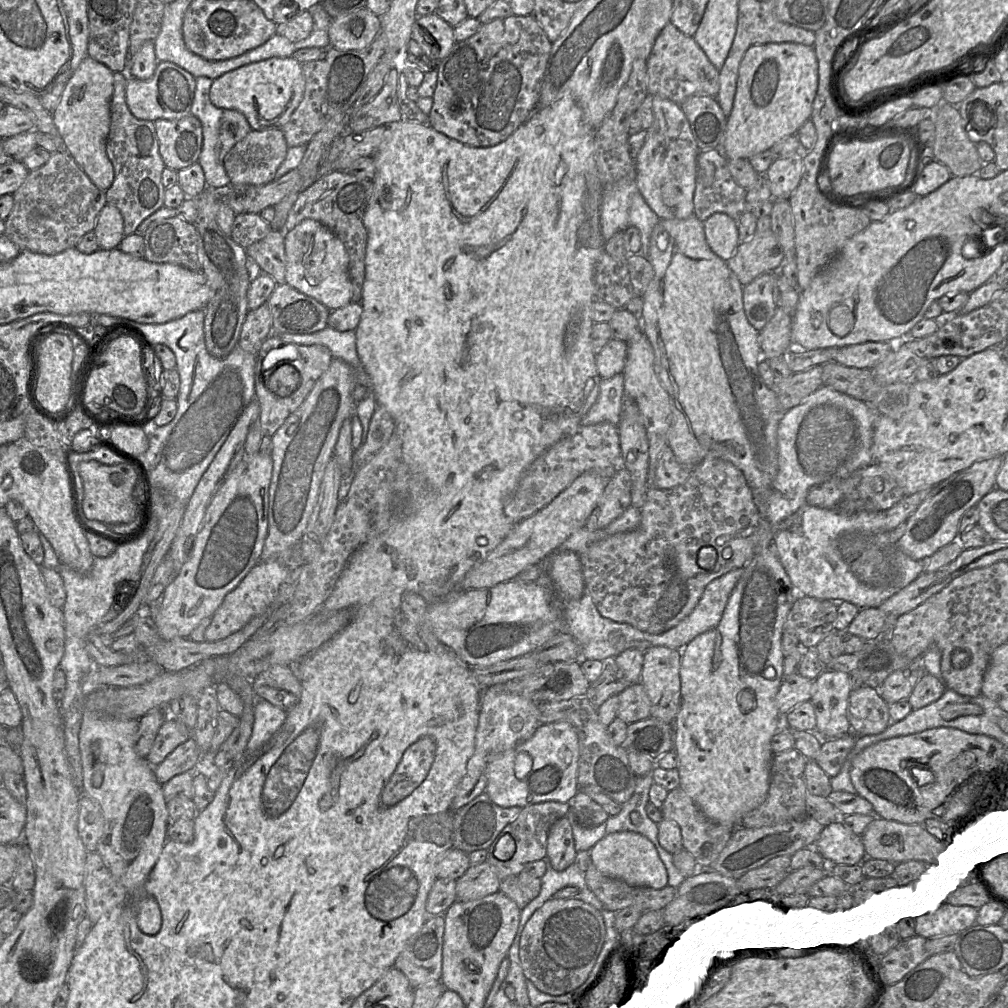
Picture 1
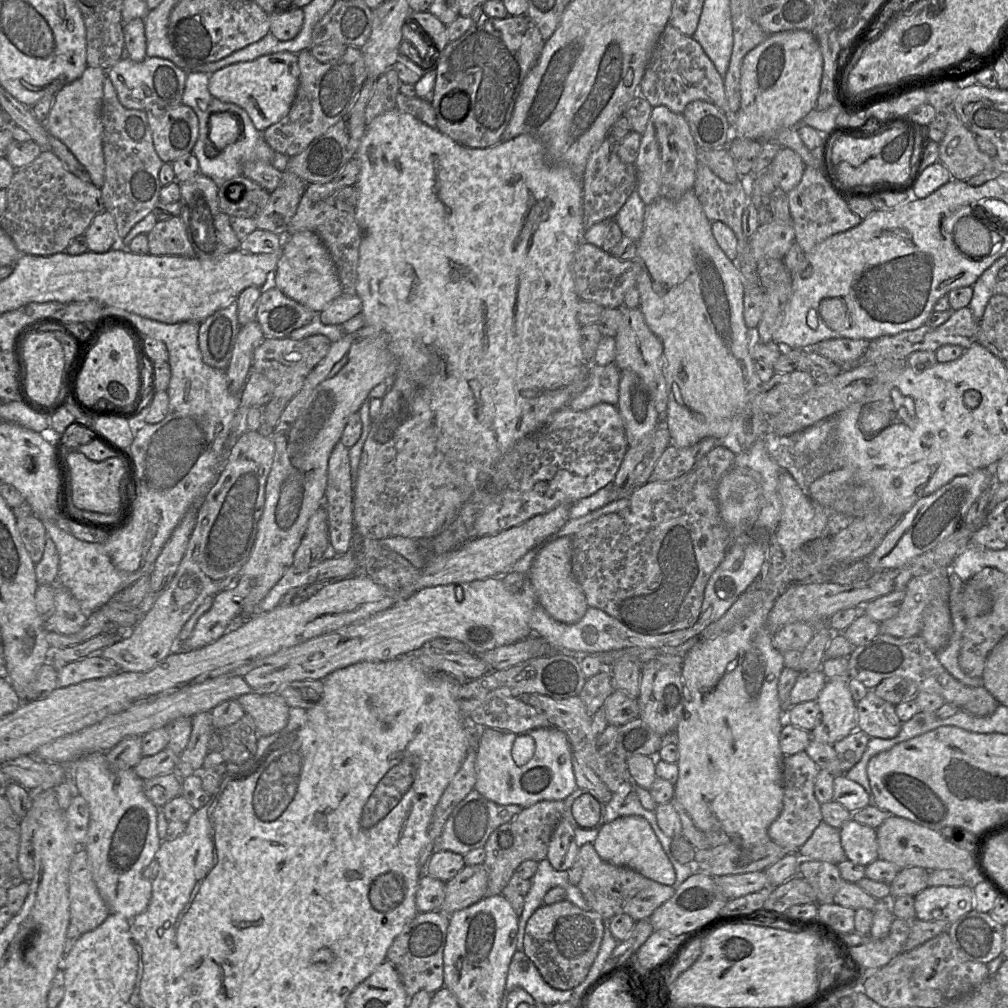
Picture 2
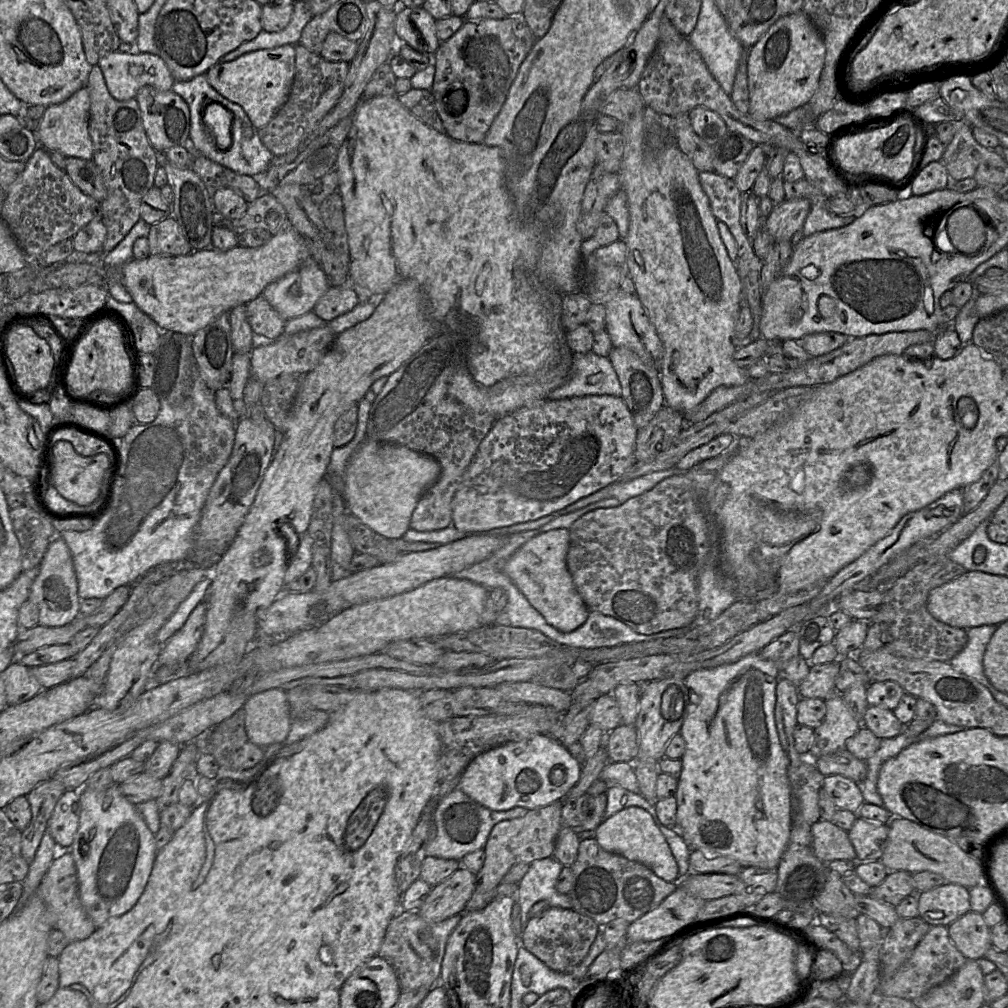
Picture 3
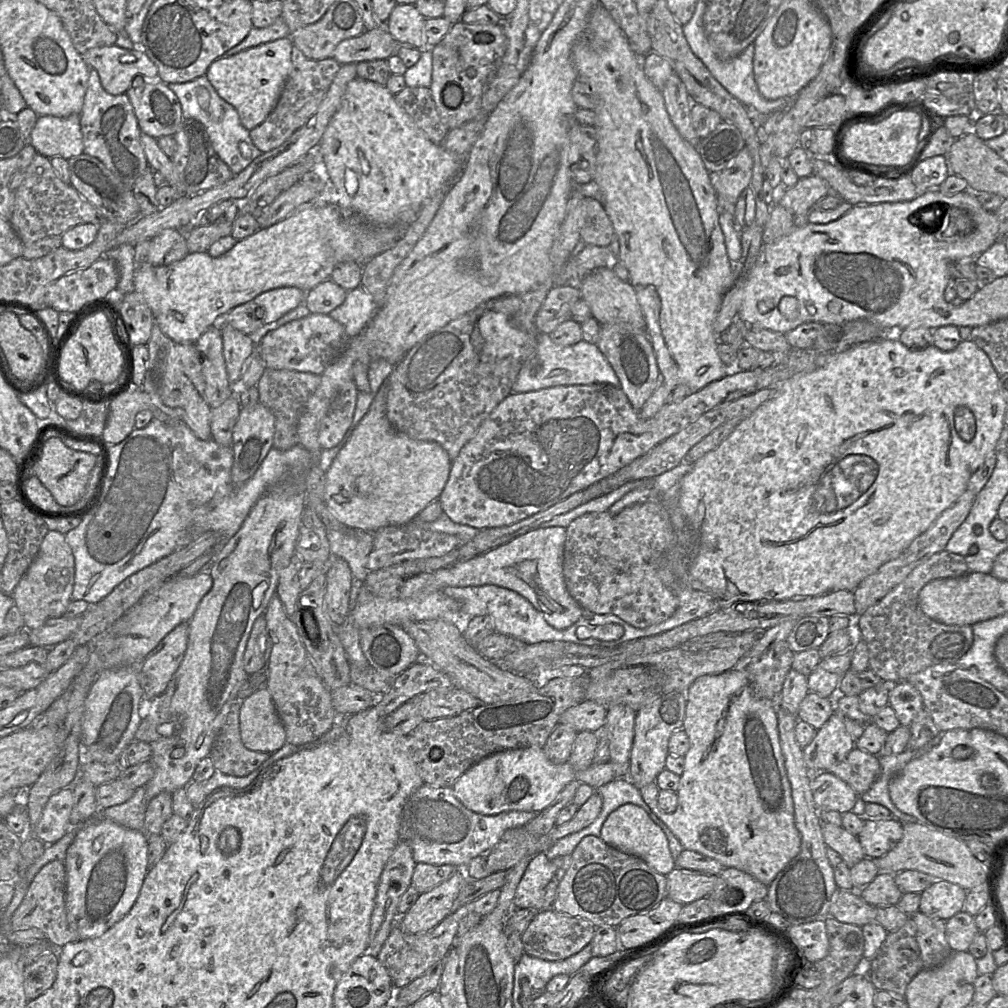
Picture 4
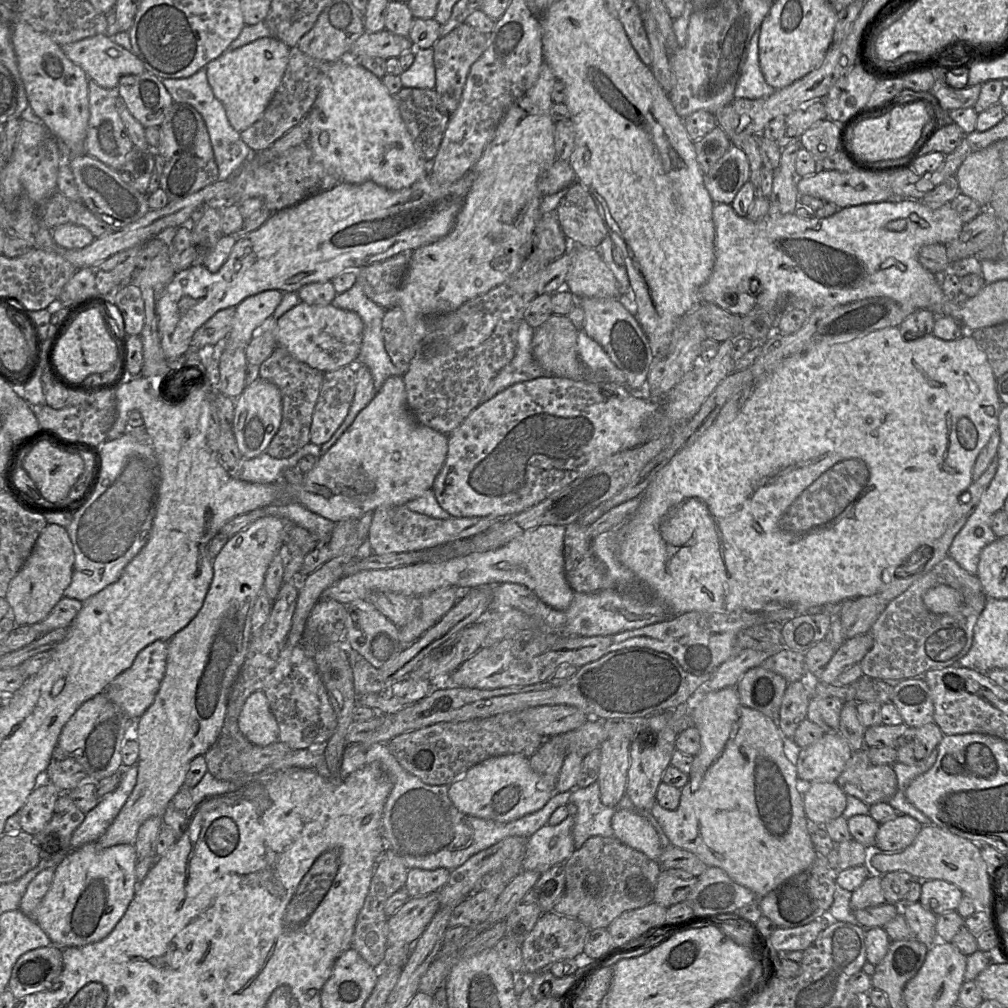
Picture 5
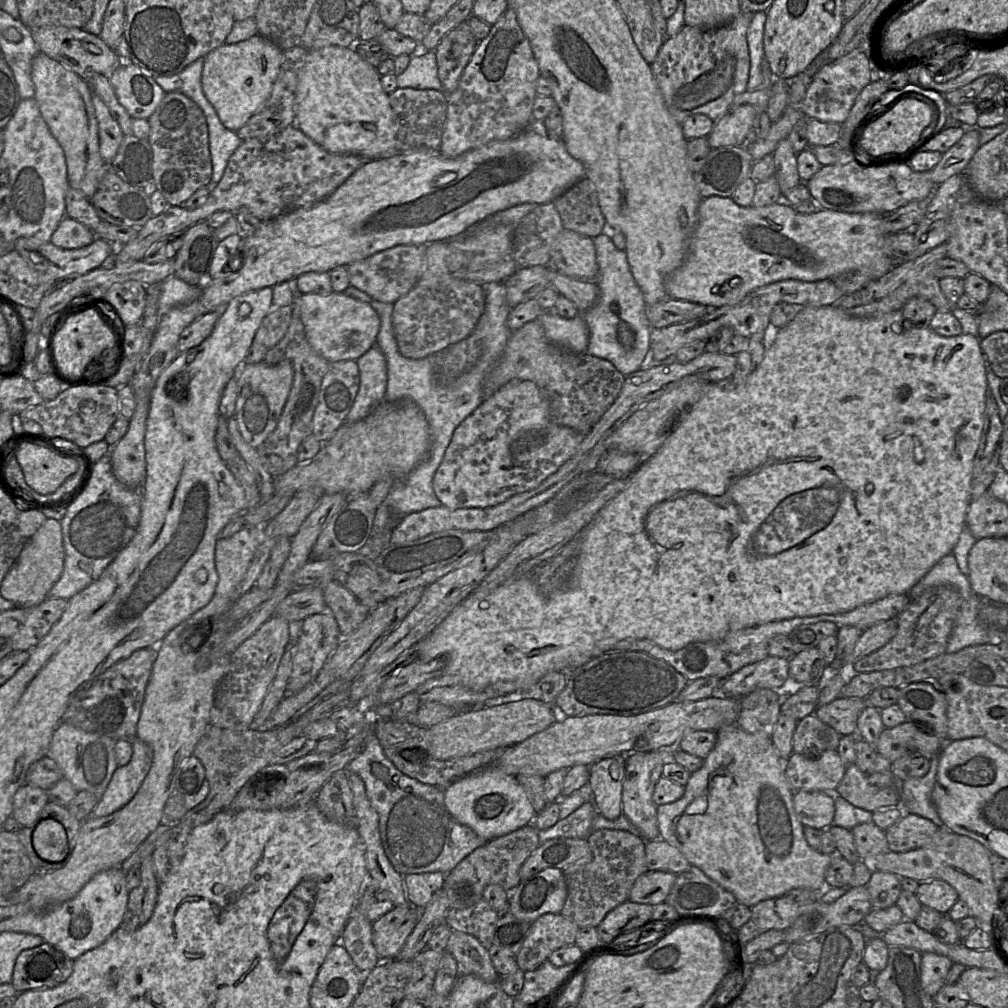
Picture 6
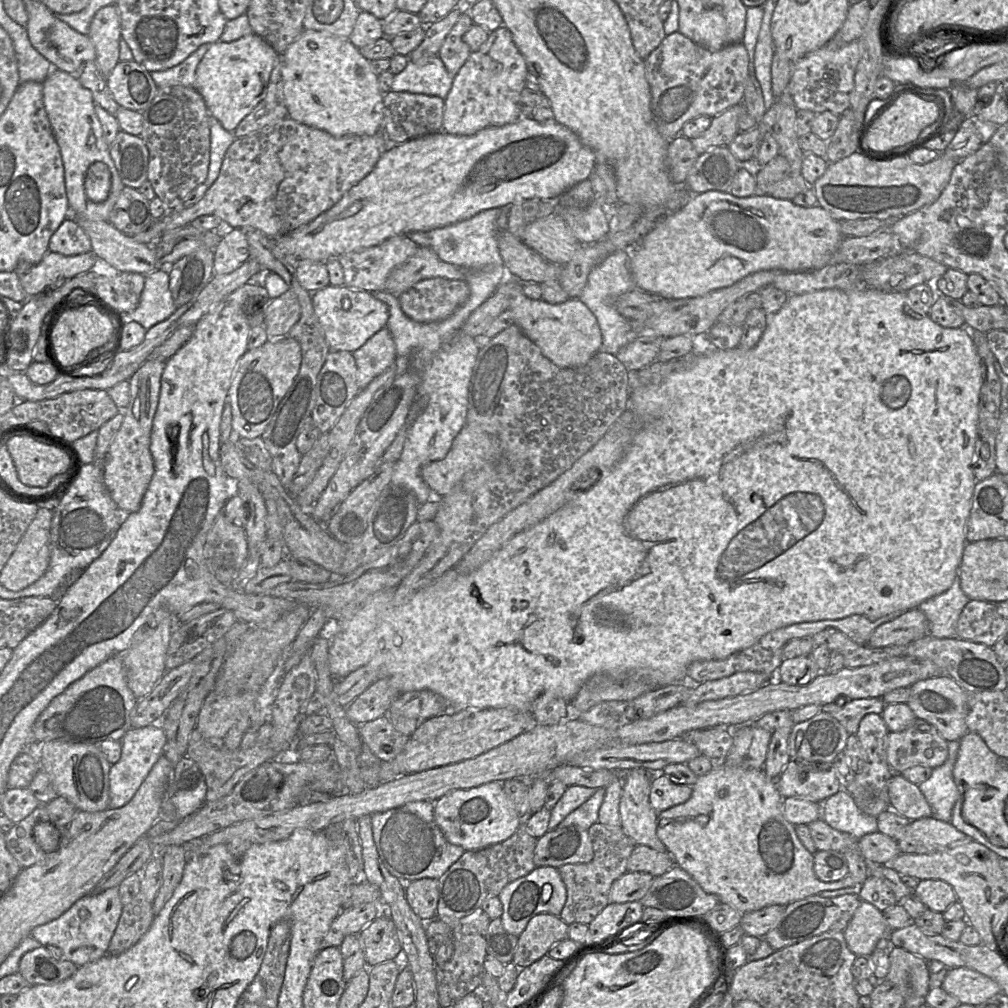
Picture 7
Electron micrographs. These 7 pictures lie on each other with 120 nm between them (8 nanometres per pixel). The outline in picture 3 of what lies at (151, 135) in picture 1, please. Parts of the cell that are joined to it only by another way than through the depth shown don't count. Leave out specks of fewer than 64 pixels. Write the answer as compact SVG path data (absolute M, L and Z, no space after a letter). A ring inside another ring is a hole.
M97 65L91 67L86 87L90 95L88 130L93 144L93 160L106 187L106 197L101 206L102 221L107 228L107 235L101 251L95 253L73 251L65 262L101 265L101 260L139 221L142 199L155 186L154 179L159 162L157 151L151 146L146 135L137 101L114 99Z

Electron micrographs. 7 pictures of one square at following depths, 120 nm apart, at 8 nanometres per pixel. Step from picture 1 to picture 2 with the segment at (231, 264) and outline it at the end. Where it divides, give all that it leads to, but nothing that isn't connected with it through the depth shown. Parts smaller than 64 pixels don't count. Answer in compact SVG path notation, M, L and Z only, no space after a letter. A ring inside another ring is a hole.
M199 172L193 178L179 182L179 187L180 217L184 223L189 242L196 257L212 259L230 252L231 250L223 243L215 227L215 217L220 212L217 195L218 182ZM237 300L203 320L199 327L198 344L204 363L226 370L240 327Z

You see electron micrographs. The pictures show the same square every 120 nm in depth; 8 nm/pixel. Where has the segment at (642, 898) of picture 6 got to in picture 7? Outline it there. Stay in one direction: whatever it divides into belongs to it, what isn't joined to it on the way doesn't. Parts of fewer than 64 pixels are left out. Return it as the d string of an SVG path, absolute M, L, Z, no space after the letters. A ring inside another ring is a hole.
M626 872L611 885L609 903L625 903L642 899L652 885L654 876L646 872Z

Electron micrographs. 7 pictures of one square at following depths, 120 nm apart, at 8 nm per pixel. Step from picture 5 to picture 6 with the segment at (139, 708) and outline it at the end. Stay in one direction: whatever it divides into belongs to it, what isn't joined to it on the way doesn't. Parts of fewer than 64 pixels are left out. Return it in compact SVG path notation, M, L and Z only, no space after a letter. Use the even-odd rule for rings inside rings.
M140 648L128 658L121 659L90 683L79 689L71 698L61 722L86 732L107 735L114 740L132 740L149 678L155 660L155 648Z

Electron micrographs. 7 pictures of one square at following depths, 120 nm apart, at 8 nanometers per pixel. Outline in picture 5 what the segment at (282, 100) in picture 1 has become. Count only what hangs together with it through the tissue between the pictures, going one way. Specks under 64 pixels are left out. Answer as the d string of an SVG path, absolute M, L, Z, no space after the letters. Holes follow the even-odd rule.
M260 38L234 51L225 51L206 66L206 76L214 96L222 103L230 125L242 132L264 113L281 83L290 48L273 38Z

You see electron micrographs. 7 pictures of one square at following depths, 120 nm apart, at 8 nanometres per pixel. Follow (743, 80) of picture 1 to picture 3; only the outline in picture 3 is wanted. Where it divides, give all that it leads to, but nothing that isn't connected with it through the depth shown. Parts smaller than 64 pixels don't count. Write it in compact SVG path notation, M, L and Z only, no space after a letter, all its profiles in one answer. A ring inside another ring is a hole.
M803 11L779 18L748 50L748 113L755 119L774 120L806 105L818 88L825 55L822 35Z

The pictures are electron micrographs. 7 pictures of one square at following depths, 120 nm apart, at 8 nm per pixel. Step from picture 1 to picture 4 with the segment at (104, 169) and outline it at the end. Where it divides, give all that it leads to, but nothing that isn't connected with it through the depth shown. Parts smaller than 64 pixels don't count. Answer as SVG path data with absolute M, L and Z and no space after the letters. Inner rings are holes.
M80 114L67 117L38 116L29 144L36 153L48 158L61 156L68 160L84 153Z

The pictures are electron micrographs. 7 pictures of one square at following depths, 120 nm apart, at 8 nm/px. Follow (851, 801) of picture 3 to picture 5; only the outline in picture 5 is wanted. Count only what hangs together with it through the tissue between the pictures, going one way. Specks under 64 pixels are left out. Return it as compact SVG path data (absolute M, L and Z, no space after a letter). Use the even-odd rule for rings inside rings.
M813 782L803 785L805 815L812 827L823 827L839 817L847 805L847 795L835 782Z

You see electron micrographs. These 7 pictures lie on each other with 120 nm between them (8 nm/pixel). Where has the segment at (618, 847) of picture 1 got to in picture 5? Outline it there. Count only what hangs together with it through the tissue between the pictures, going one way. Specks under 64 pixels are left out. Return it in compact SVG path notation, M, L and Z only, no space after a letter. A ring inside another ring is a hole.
M626 809L618 810L611 819L614 837L658 862L663 846L655 828L642 816Z

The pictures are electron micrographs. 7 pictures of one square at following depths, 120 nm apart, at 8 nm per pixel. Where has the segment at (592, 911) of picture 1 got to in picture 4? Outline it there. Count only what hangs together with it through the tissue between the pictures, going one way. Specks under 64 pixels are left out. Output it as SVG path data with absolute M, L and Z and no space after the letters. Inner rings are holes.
M552 908L539 911L521 936L524 953L548 961L564 960L591 942L595 928L587 919L565 915Z

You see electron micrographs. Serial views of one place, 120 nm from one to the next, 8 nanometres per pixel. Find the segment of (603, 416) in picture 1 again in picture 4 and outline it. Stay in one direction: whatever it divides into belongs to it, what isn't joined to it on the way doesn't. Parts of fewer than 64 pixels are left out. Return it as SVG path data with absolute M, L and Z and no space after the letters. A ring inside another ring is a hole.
M539 332L534 353L523 362L511 388L512 393L525 393L555 386L596 383L621 386L615 371L596 344L581 340L571 346L561 346L555 344L549 334Z

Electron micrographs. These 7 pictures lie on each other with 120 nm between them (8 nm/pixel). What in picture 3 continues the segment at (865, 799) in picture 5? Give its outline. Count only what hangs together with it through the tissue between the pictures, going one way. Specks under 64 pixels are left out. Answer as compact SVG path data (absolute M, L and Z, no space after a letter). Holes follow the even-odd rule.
M846 749L812 759L815 767L824 776L842 775L854 782L861 782L867 776L867 763L856 758Z

